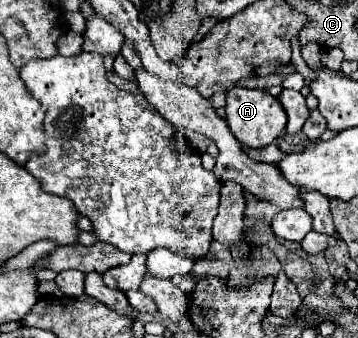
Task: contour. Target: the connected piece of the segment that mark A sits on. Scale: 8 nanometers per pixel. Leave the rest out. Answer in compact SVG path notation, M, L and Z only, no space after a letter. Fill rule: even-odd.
M234 87L226 91L226 123L232 131L232 135L248 145L248 147L264 147L270 145L274 139L278 139L284 133L286 127L286 111L282 109L280 101L274 99L264 89L246 89L246 87Z

